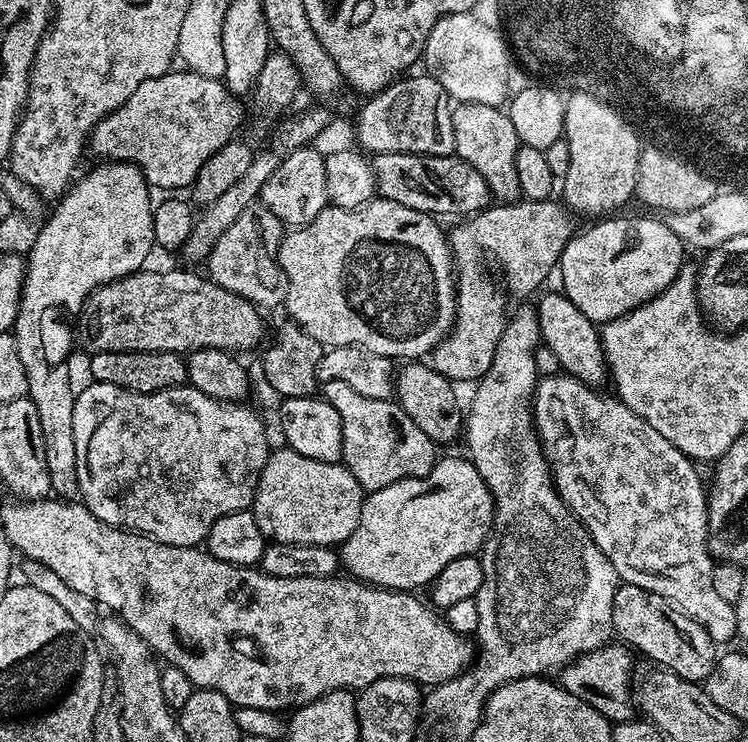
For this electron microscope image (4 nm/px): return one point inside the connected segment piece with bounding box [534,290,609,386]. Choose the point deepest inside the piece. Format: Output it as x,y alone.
574,339

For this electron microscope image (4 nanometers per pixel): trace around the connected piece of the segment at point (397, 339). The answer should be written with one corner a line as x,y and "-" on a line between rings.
373,198
369,204
362,205
361,208
334,208
327,207
322,210
322,214
318,214
318,218
314,218
314,222
309,224
302,224
298,228
291,229
285,235
284,241
280,244
280,265
286,274
286,282
288,283
288,293
284,299
283,307
288,308
291,323
297,324
302,330
306,330
306,334
310,334
310,338
314,338
314,342
324,345
325,349
337,348
338,346
354,346
359,344
361,348
370,350
379,356
386,356
389,358
397,358
396,356
405,356
403,359
408,362
415,361
417,358
424,358
431,353
432,349
438,346
438,342
442,342
448,337
448,332
452,328
453,322
456,320
456,273
454,271
454,261
452,258
452,250
448,247
448,238
445,229
440,229
437,217
427,213
419,212
418,210
410,210
410,206
402,206
398,202
390,202
383,198

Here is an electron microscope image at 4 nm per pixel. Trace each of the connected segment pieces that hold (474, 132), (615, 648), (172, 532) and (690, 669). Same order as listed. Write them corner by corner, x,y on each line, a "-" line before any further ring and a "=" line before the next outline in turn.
457,103
452,109
452,117
454,118
454,142
456,143
455,155
470,166
474,166
474,170
478,170
478,174
482,174
482,178
486,178
486,186
499,203
516,203
521,199
518,186
518,166
516,165
516,155
521,143
518,134
514,134
514,122
510,122
507,111
503,107
=
609,642
603,648
587,652
577,660
567,664
559,673
558,683
574,698
582,698
598,714
602,714
609,722
630,720
634,716
634,679
632,680
632,656
623,643
=
88,382
84,389
75,393
74,402
74,451
78,453
78,493
85,508
98,517
102,522
112,524
116,528
127,528
129,532
138,532
141,536
150,536
153,540
195,548
203,545
208,539
212,523
231,512
242,512
253,507
256,487
263,467
266,466
270,445
268,446
268,432
264,429
264,420
249,405
244,402
225,402
215,400
191,386
177,386
175,388
159,388
157,392
131,392
128,388
119,388
116,384
98,384
=
621,583
617,588
612,607
612,630
629,649
649,656
654,662
653,665
667,669
674,675
681,676
682,679
704,681
718,659
718,645
712,641
708,629
703,624
687,616
682,609
674,607
666,598
662,598
650,590
642,590
642,586

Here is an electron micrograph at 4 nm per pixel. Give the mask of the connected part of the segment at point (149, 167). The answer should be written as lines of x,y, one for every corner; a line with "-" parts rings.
173,70
142,82
118,110
98,121
92,127
90,152
104,162
124,160
138,165
153,189
188,190
205,162
239,133
236,131
244,120
240,104
223,79

